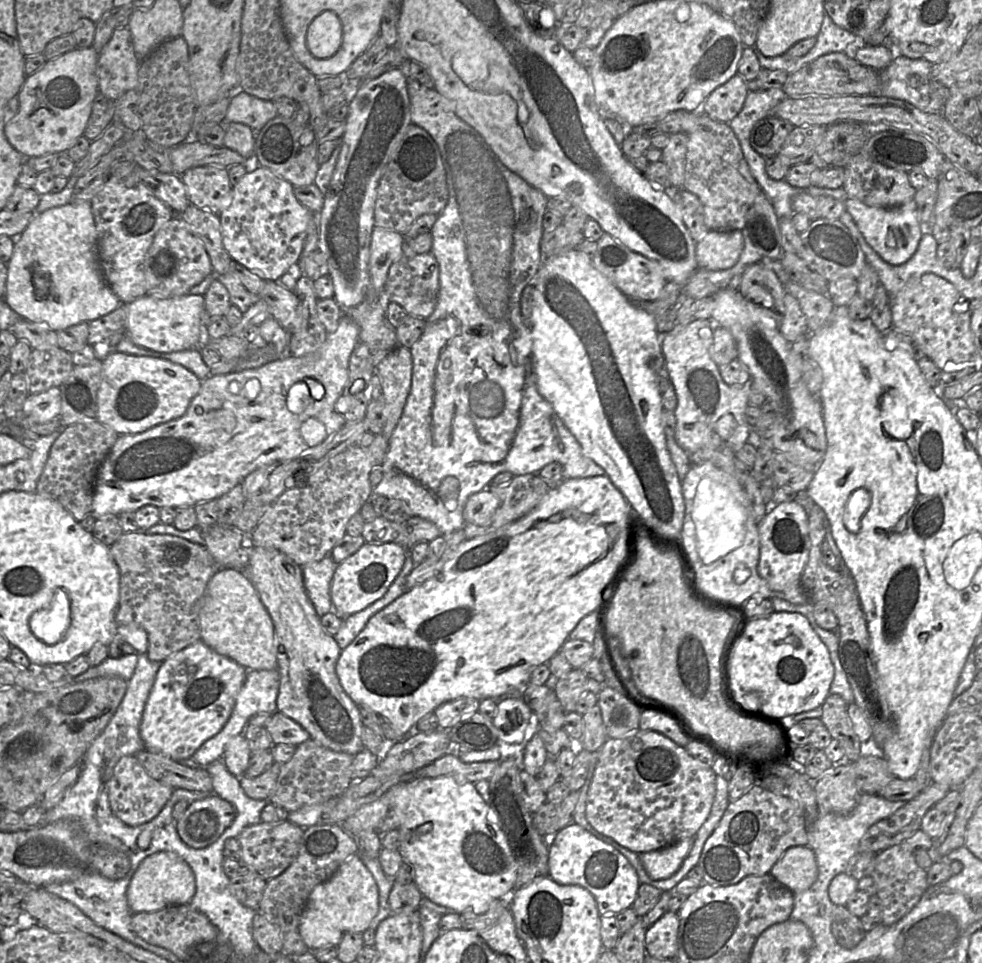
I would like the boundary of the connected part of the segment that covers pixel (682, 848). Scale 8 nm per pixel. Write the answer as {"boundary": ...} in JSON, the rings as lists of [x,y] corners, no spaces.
{"boundary":[[[686,838],[662,849],[641,853],[639,856],[650,878],[663,880],[677,872],[692,845],[693,838]]]}

